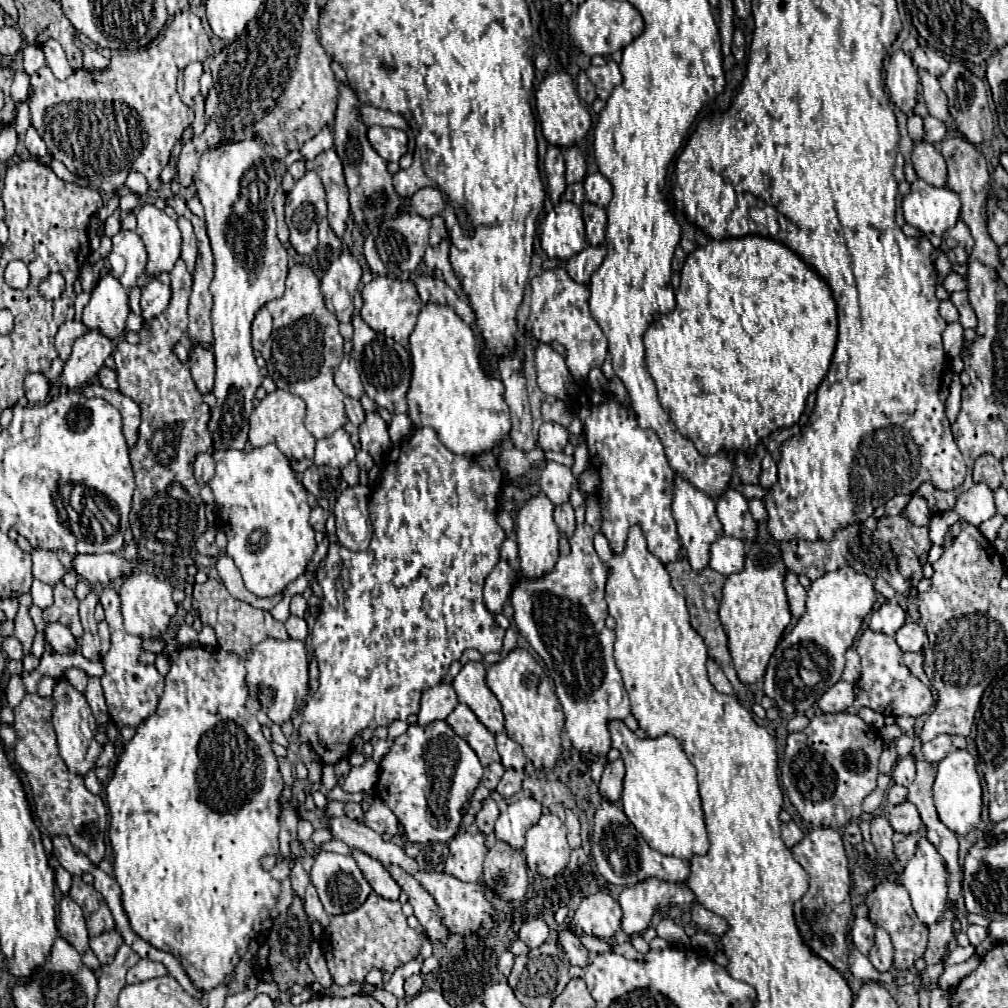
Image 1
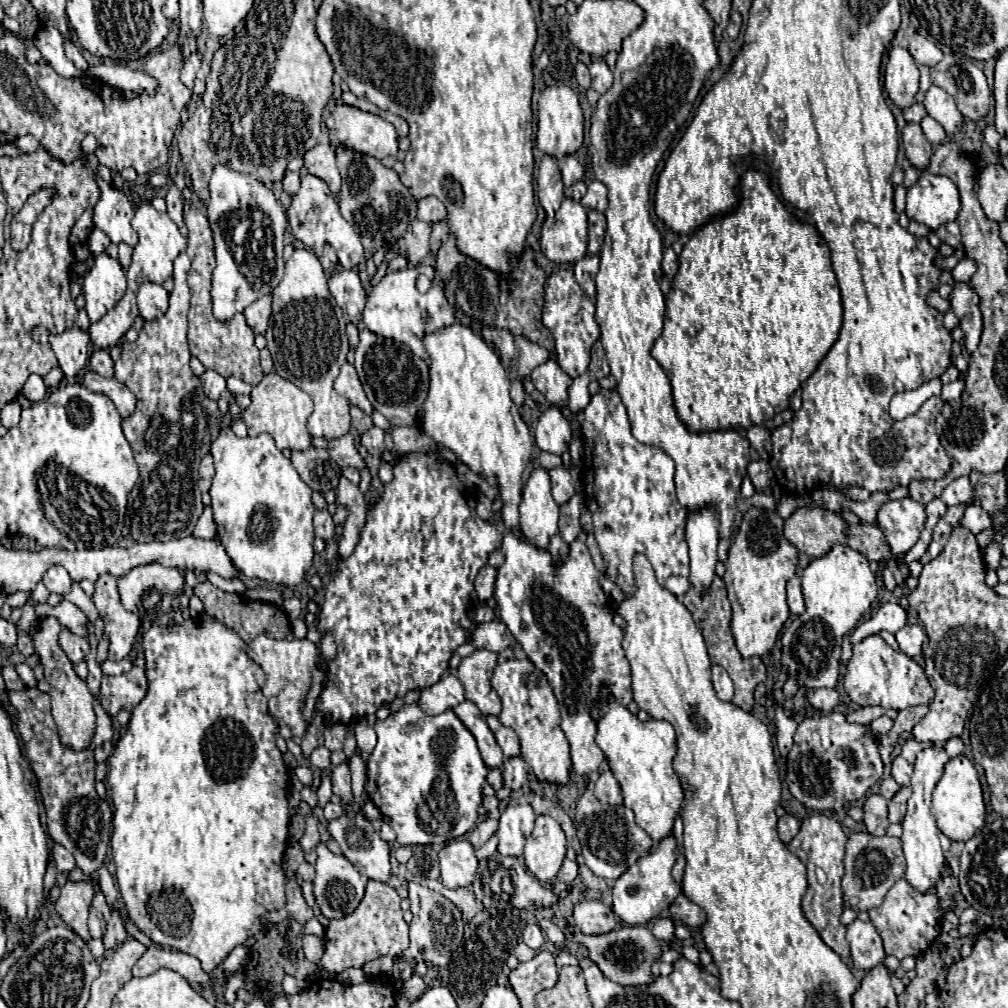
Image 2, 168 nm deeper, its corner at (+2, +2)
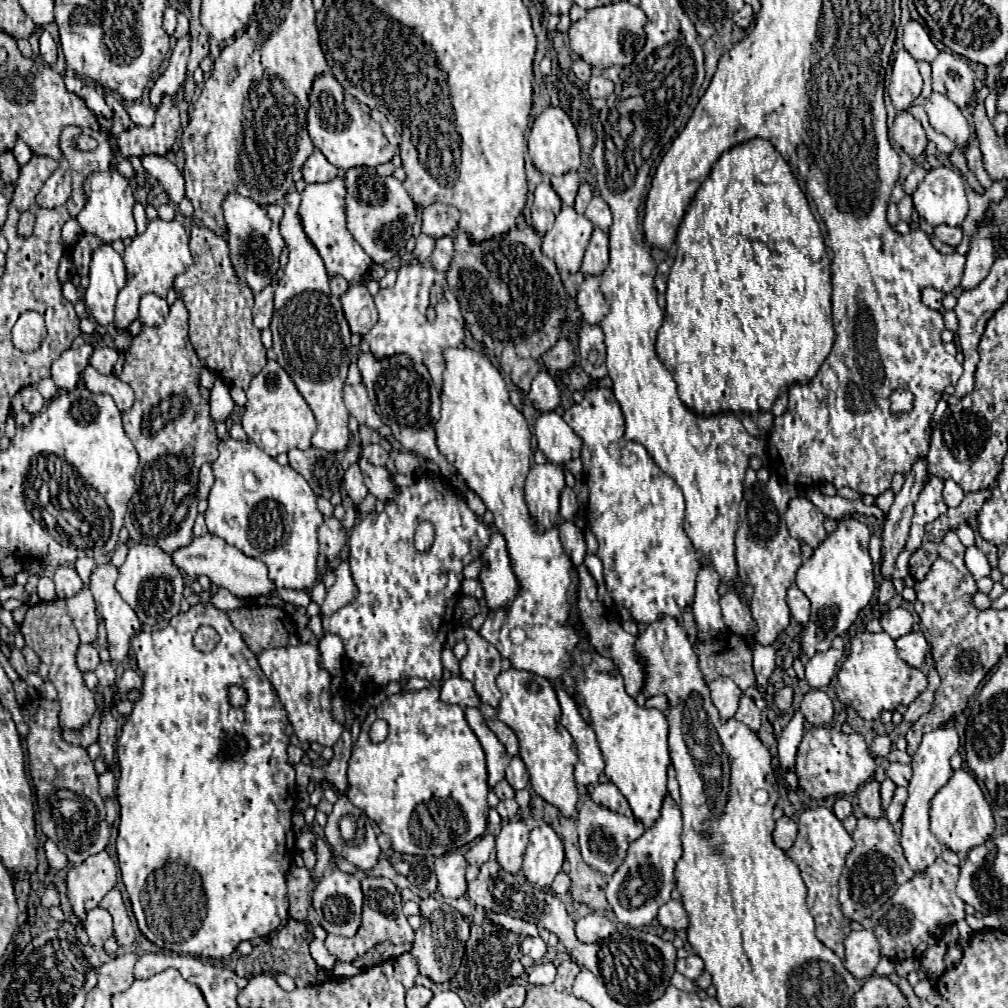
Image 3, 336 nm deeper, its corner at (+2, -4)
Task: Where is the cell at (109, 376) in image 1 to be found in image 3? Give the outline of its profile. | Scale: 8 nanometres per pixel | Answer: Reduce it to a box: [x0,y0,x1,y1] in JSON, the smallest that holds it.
[90,347,118,375]

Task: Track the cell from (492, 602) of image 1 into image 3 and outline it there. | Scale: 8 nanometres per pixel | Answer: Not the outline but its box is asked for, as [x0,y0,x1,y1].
[462,579,484,599]

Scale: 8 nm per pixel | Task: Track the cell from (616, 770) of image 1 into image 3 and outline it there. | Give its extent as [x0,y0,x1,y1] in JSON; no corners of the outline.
[590,783,632,815]

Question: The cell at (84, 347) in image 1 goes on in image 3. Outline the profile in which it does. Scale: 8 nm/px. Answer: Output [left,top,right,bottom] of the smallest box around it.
[114,219,192,329]

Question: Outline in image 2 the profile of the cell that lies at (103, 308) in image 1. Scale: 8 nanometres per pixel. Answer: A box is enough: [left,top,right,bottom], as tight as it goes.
[82,253,126,321]

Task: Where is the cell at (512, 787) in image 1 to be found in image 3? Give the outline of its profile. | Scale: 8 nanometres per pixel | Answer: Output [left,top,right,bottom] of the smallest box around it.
[506,757,528,791]

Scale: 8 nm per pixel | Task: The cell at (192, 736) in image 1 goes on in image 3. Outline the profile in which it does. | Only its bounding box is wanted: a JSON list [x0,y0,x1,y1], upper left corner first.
[116,605,296,959]

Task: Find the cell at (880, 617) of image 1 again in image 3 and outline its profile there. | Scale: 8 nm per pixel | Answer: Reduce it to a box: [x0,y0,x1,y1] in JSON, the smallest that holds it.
[880,607,914,639]

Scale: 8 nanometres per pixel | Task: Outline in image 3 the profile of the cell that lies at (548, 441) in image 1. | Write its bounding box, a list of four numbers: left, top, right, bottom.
[534,411,580,465]

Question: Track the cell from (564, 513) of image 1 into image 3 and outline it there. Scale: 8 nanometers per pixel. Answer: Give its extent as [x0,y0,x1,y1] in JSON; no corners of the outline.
[558,521,586,565]

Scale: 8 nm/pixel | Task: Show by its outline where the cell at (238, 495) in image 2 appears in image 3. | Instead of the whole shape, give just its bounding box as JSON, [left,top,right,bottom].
[206,437,322,589]

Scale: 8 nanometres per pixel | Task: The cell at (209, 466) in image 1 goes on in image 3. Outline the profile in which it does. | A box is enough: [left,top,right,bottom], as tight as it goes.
[198,463,214,499]

